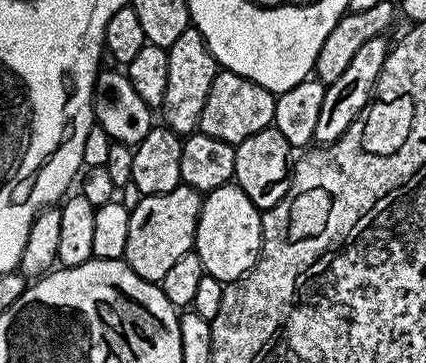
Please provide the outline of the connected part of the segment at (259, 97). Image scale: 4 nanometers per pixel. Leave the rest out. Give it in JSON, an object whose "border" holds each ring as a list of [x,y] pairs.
{"border":[[[220,71],[214,83],[210,83],[210,95],[206,95],[206,107],[202,107],[199,132],[238,146],[250,139],[250,135],[258,135],[258,131],[269,128],[274,122],[275,110],[276,97],[271,91],[237,73]]]}

